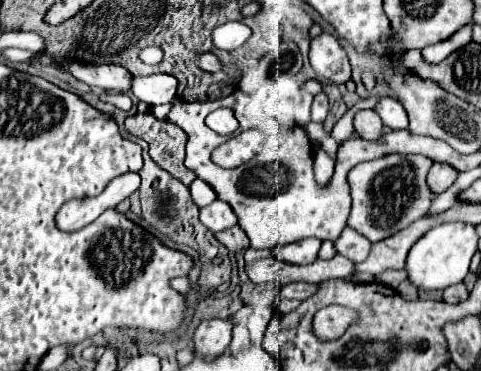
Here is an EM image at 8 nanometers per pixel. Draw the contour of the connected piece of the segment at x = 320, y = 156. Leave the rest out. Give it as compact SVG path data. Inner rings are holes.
M318 150L314 155L314 177L318 184L326 184L333 175L335 162L323 150Z

